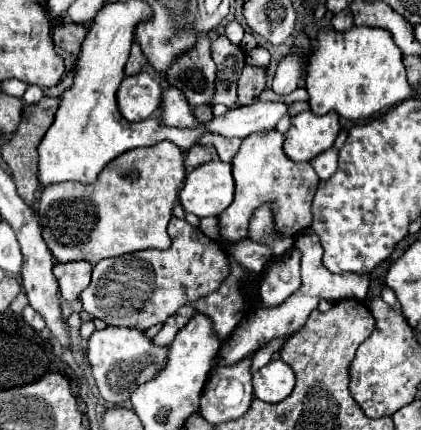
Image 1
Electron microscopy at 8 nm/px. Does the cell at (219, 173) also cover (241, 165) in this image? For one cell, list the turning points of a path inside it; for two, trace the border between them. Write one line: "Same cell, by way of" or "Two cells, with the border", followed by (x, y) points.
Two cells, with the border (217, 217), (222, 212), (225, 212), (226, 208), (229, 208), (230, 204), (234, 201), (235, 180), (231, 163)

